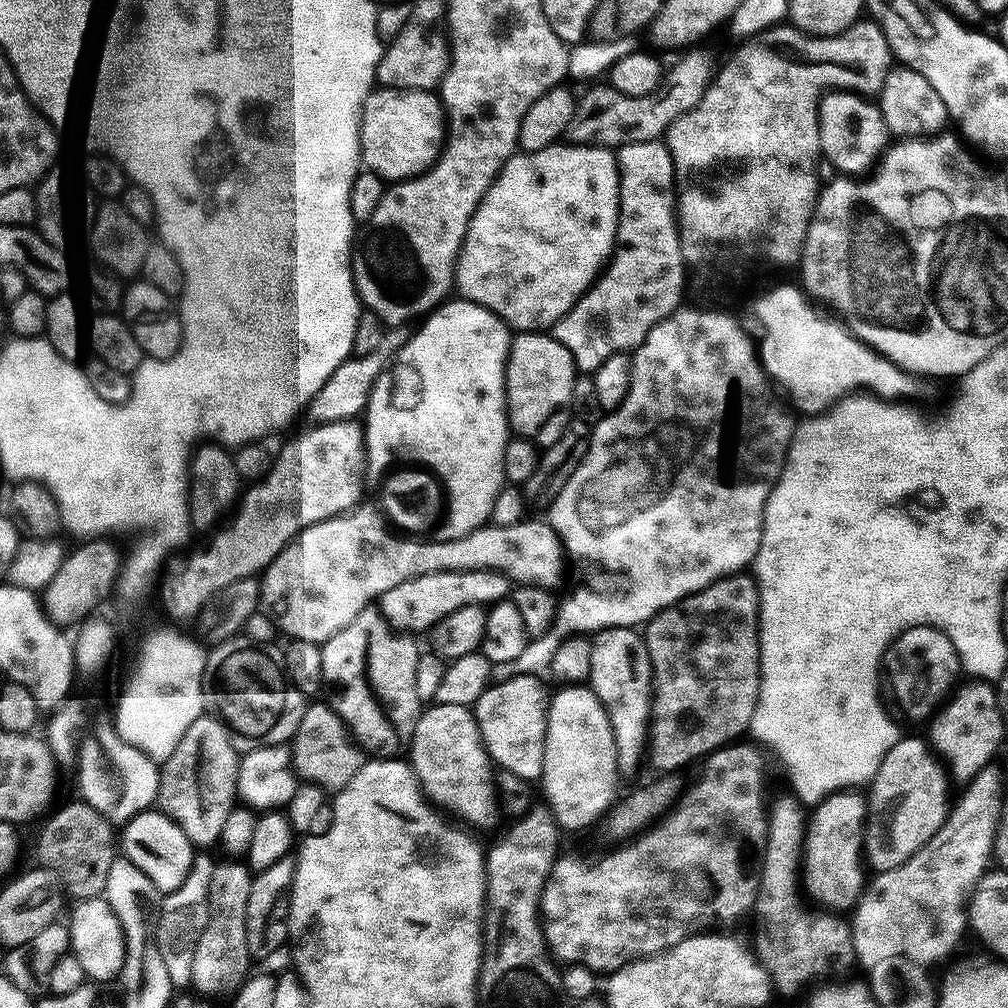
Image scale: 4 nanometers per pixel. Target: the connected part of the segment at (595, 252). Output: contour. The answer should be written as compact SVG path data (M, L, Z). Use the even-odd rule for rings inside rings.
M557 142L537 152L517 151L504 163L499 174L492 179L492 185L484 191L484 197L480 199L470 218L460 253L456 255L455 291L463 299L489 308L499 320L508 325L509 329L517 333L544 332L551 329L553 324L557 324L570 311L573 304L577 304L581 296L596 283L600 273L604 271L612 250L616 246L616 227L619 217L620 169L616 167L616 157L609 149Z

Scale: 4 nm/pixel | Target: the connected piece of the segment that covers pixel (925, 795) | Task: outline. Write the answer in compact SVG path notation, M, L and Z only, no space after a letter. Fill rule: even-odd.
M912 736L905 740L904 737L897 739L886 758L882 758L882 766L878 766L876 777L866 792L867 816L862 833L862 856L867 867L872 867L876 874L894 870L907 862L924 843L933 838L949 813L950 799L948 800L948 788L944 785L946 769L931 747L923 739L920 740L915 740Z

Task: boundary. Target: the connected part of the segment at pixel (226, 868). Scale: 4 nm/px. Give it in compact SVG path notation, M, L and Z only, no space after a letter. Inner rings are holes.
M217 863L213 867L208 895L208 925L206 930L202 930L202 938L198 938L194 962L190 966L191 987L197 988L204 996L227 997L235 993L250 976L250 957L246 946L246 901L250 899L253 873L247 863L226 863L230 864Z

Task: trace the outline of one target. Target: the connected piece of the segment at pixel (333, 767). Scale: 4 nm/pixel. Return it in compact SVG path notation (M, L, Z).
M327 703L312 704L305 707L302 722L290 741L292 770L303 783L317 784L325 790L339 790L358 774L360 767L366 763L366 756L352 739L344 726L340 715Z

